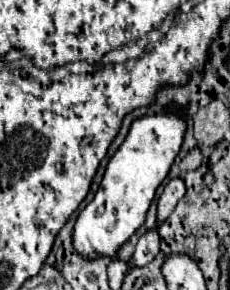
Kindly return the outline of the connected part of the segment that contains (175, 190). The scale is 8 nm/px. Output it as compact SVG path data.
M171 178L169 180L169 184L165 186L165 190L163 190L161 198L159 198L159 206L157 206L159 220L165 220L173 212L175 204L185 196L185 190L187 188L185 188L183 178Z

